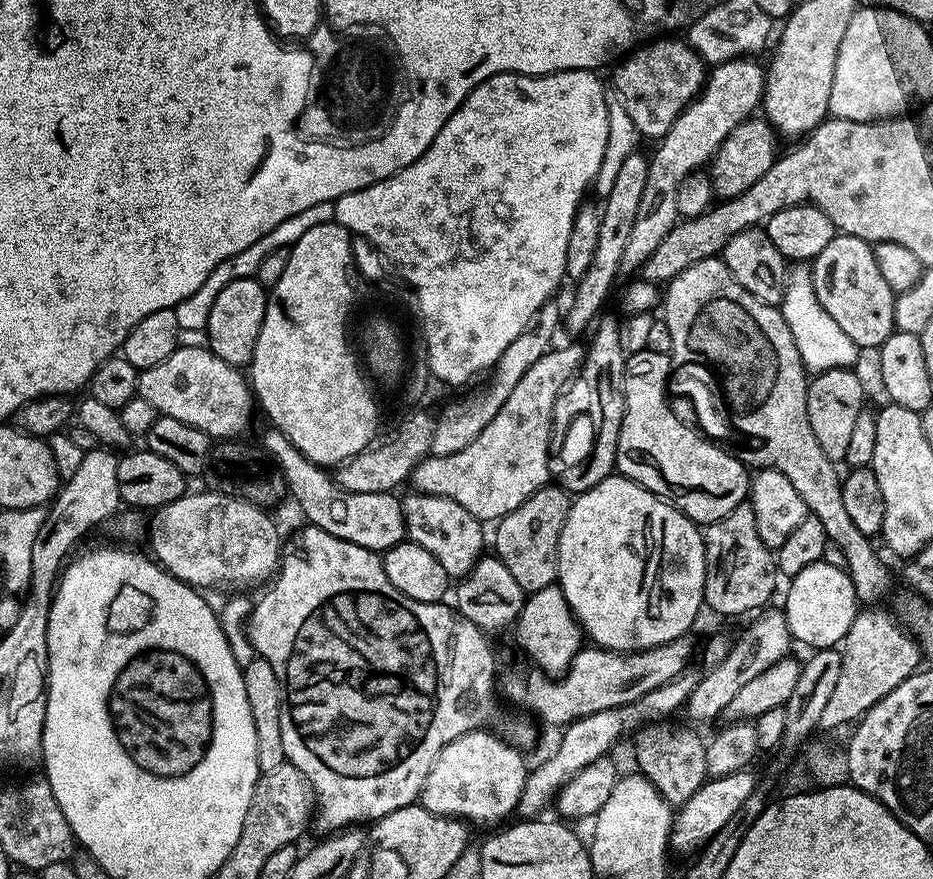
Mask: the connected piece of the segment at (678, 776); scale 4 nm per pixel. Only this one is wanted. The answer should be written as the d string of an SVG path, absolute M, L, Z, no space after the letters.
M653 722L641 727L636 736L636 764L644 779L651 782L654 790L668 804L681 806L690 802L694 794L704 786L704 781L709 779L706 770L706 750L708 749L705 737L684 728L681 732L672 732L660 722Z

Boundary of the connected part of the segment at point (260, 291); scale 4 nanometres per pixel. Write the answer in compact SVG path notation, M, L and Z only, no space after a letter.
M247 276L230 282L230 286L226 286L222 294L218 294L218 298L214 298L214 306L210 306L206 344L215 356L222 358L222 362L237 366L251 365L264 315L268 309L269 295L269 289L265 288L259 280Z

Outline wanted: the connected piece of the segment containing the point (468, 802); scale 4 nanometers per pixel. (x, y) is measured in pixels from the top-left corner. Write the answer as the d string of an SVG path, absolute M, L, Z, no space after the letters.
M488 730L467 732L458 738L454 738L454 742L450 742L444 747L442 754L438 754L438 758L426 778L424 788L420 791L418 803L434 814L450 816L471 822L473 825L475 825L474 823L497 823L496 825L499 825L504 822L499 822L499 820L506 819L511 812L515 813L519 809L524 783L530 771L529 765L524 765L524 760L520 757L523 756L521 749L513 746L507 739L504 740L491 736Z

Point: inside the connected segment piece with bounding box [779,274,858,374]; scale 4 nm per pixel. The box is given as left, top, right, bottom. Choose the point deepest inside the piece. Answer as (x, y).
(822, 345)

